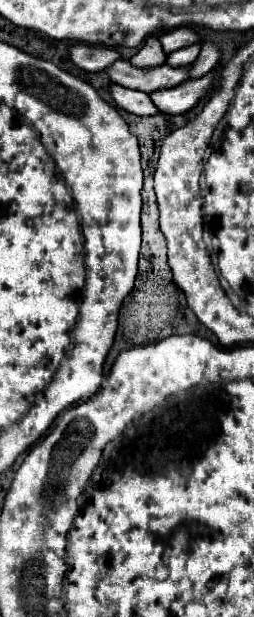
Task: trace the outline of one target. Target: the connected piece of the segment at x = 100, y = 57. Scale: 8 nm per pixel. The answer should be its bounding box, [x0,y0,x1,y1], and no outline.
[70,44,122,72]

